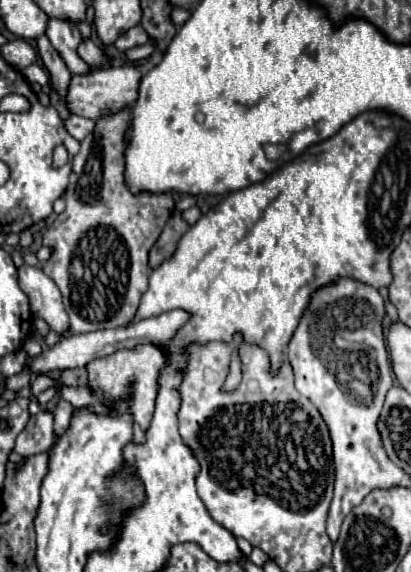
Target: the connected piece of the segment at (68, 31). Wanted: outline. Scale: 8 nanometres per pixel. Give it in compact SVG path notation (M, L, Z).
M51 17L47 21L45 35L49 37L49 41L57 49L57 53L65 59L65 65L69 67L69 71L73 75L89 73L89 65L83 63L79 59L79 55L77 55L77 43L81 41L81 33L79 33L79 29L77 29L77 25L73 21Z

